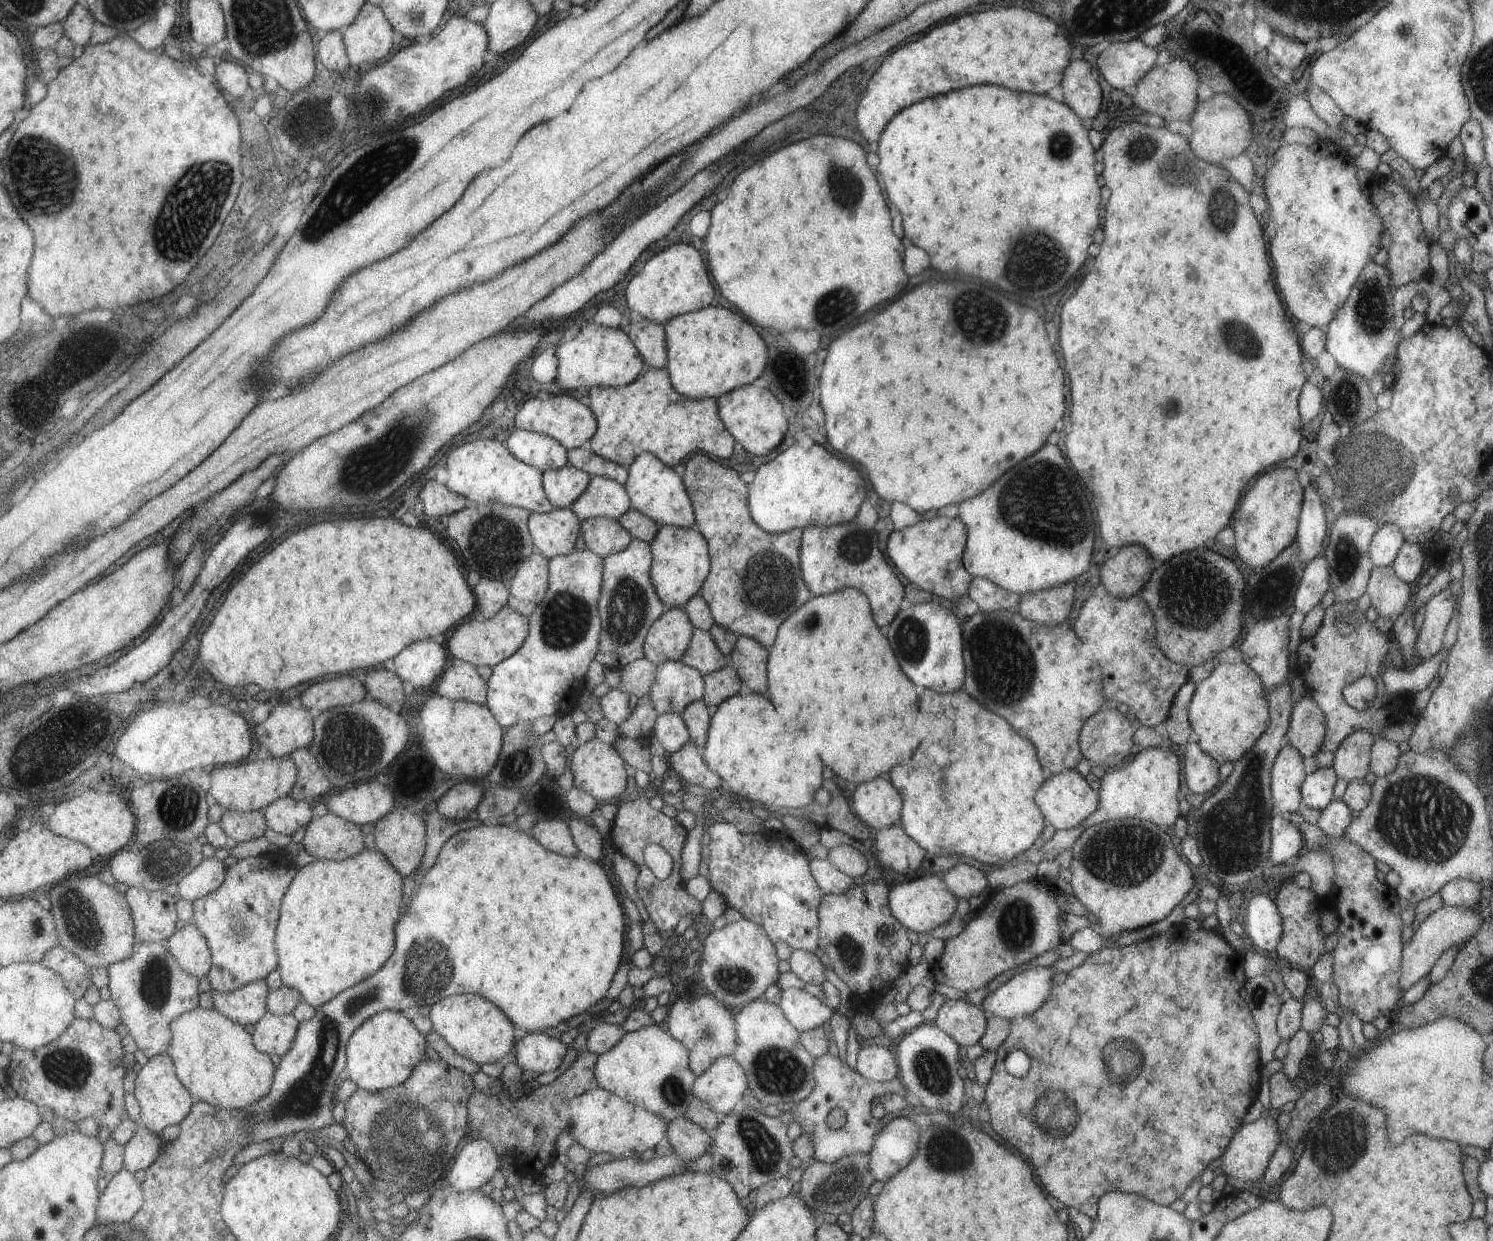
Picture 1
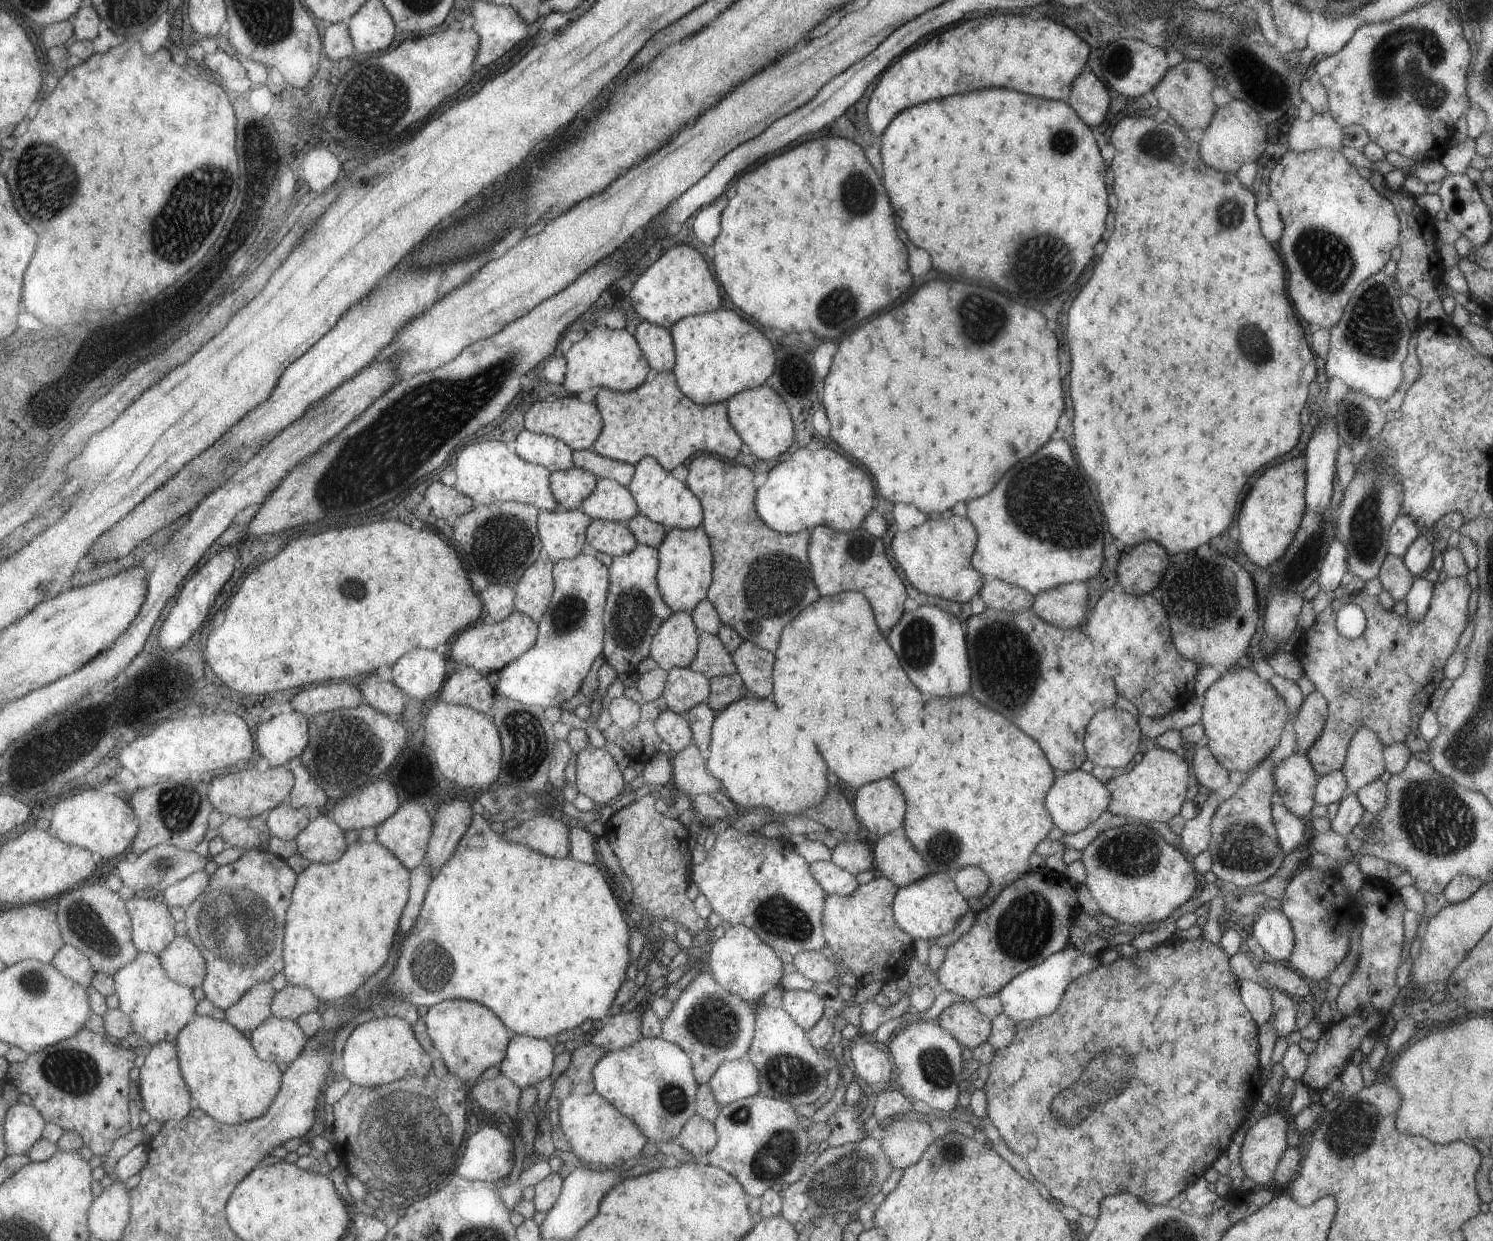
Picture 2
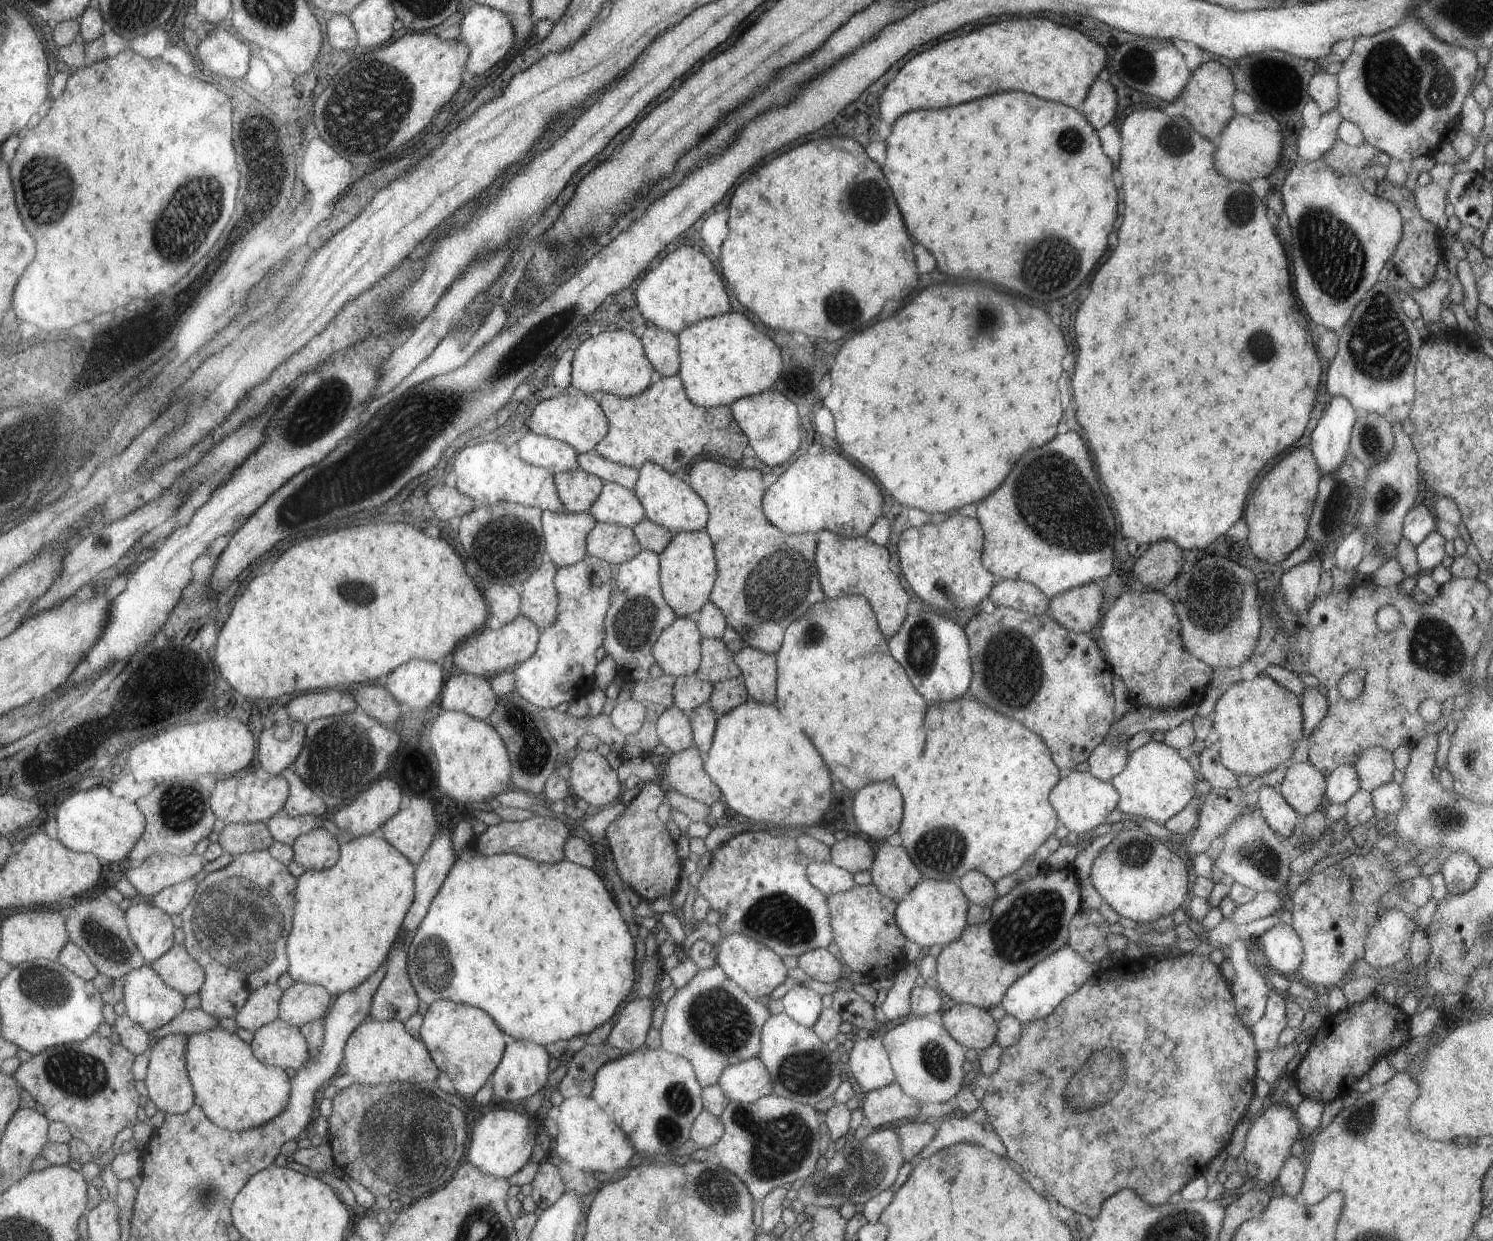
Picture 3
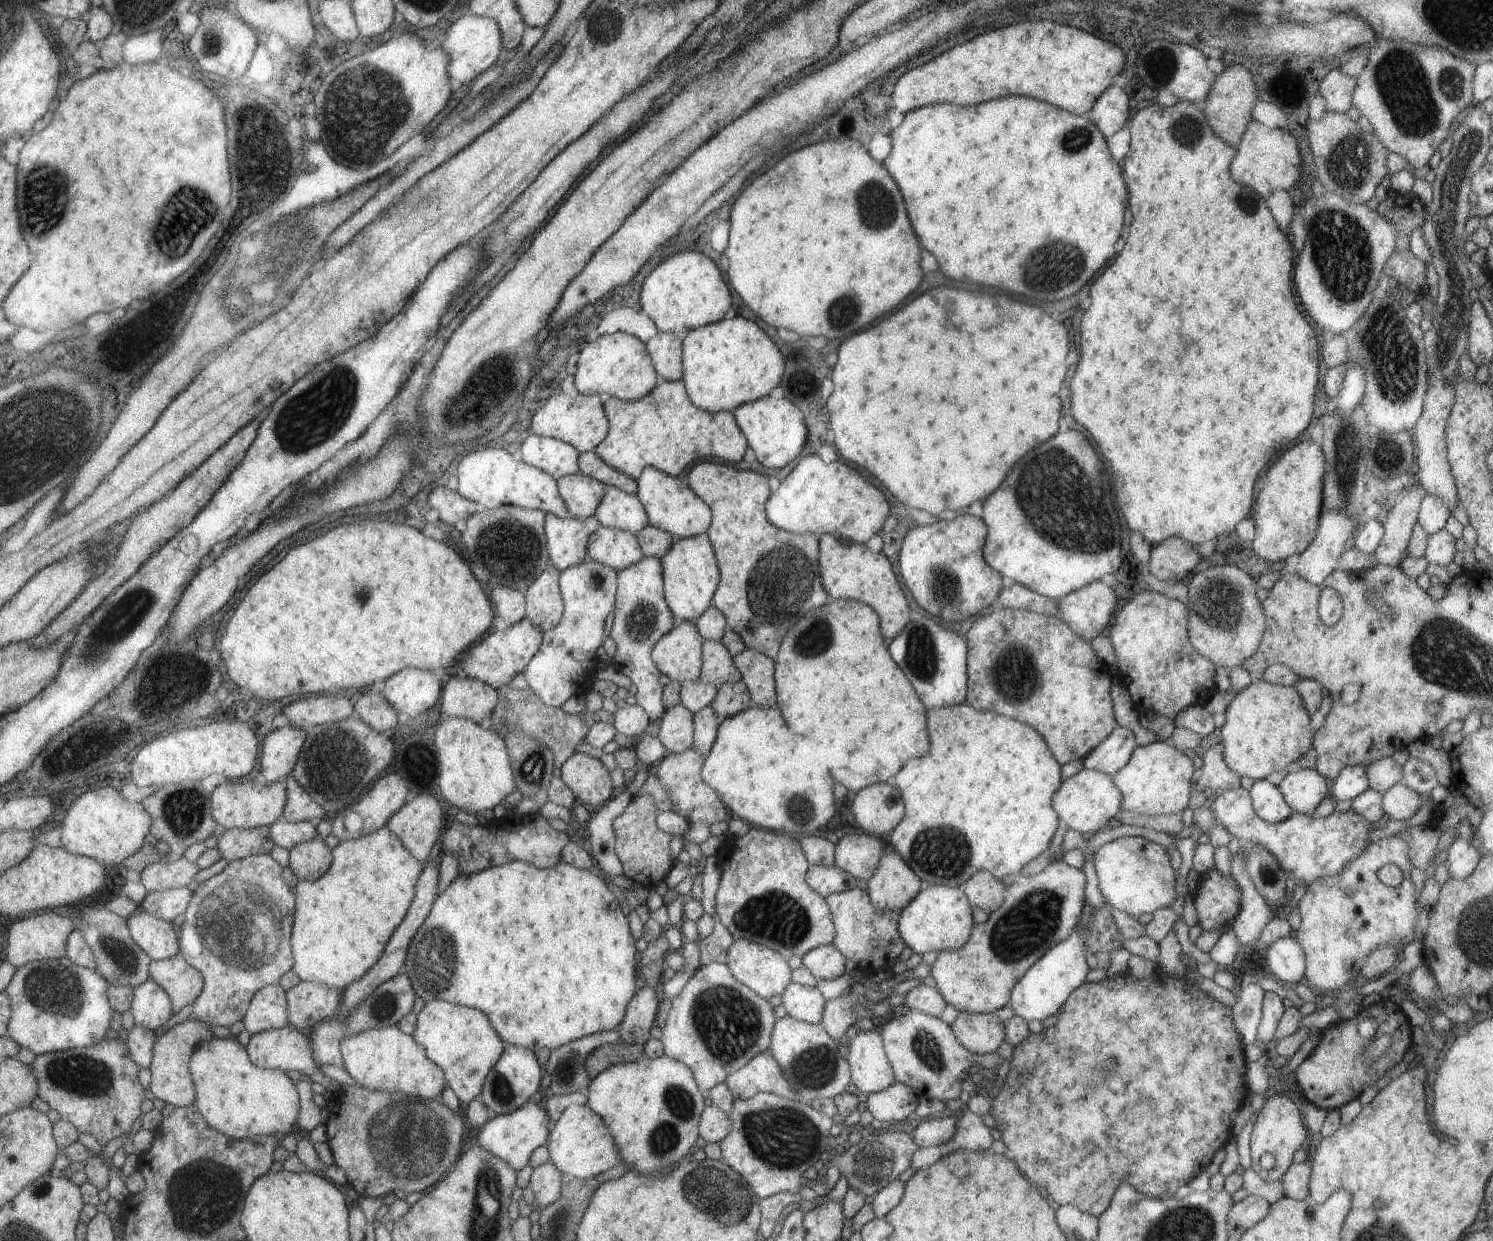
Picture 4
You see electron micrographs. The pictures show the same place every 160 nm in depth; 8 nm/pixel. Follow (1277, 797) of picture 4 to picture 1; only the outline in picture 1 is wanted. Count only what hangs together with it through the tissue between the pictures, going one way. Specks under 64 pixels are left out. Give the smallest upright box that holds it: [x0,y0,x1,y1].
[1269,816,1305,866]

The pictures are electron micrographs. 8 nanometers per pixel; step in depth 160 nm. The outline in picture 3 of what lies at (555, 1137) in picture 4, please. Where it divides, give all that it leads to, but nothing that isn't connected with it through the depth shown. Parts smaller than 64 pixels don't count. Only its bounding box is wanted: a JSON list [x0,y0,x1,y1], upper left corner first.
[554,1096,636,1173]

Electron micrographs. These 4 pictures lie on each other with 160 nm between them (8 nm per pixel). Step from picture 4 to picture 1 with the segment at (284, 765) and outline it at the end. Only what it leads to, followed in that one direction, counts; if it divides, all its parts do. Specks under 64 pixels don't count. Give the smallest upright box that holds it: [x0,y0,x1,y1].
[255,700,314,757]

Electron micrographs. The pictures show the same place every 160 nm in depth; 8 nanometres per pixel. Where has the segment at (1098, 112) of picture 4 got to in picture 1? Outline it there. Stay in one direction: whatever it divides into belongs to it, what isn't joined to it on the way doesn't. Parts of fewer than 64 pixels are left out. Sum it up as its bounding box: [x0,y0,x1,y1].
[1060,59,1101,118]

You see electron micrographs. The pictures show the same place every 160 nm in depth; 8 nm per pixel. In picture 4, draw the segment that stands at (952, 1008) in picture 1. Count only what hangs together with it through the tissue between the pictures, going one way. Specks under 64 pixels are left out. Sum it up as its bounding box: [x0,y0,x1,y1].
[950,1012,1004,1054]

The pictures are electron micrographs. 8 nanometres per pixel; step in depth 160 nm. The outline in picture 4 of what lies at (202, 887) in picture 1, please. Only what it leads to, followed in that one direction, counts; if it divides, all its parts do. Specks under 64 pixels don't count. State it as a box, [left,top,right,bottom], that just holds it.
[138,886,192,923]

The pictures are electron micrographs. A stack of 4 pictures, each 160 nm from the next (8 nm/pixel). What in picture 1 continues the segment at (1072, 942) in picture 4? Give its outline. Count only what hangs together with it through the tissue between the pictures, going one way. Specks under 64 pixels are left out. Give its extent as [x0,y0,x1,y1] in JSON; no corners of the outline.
[980,966,1053,1019]

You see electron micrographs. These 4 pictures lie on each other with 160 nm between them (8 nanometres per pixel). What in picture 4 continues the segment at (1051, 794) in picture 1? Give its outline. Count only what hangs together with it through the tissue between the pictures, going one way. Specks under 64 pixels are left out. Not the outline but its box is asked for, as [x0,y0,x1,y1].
[1052,766,1121,835]

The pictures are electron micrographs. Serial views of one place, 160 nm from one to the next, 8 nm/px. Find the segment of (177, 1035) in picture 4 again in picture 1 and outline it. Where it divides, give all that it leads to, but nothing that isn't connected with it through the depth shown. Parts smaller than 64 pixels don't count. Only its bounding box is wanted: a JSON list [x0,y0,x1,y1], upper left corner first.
[133,1053,194,1135]

